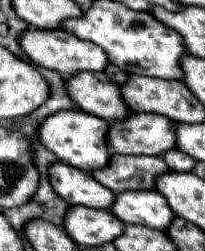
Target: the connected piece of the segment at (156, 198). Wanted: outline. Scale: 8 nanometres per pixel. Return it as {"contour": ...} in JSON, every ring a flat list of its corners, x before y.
{"contour":[[138,190,138,192,122,192,116,196,116,204,112,212,124,224,140,224,152,230,166,230,172,220,174,212,168,208,164,196,156,190]]}

